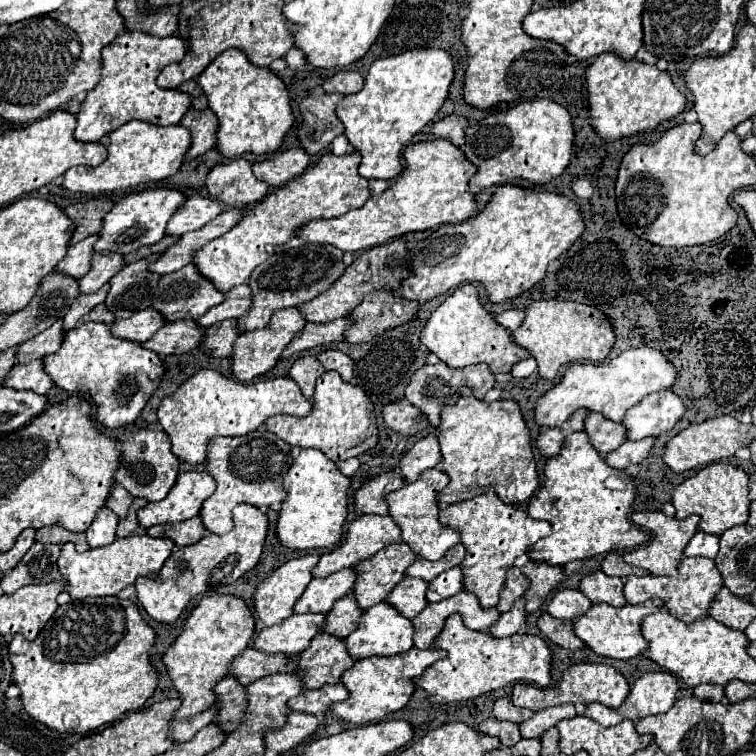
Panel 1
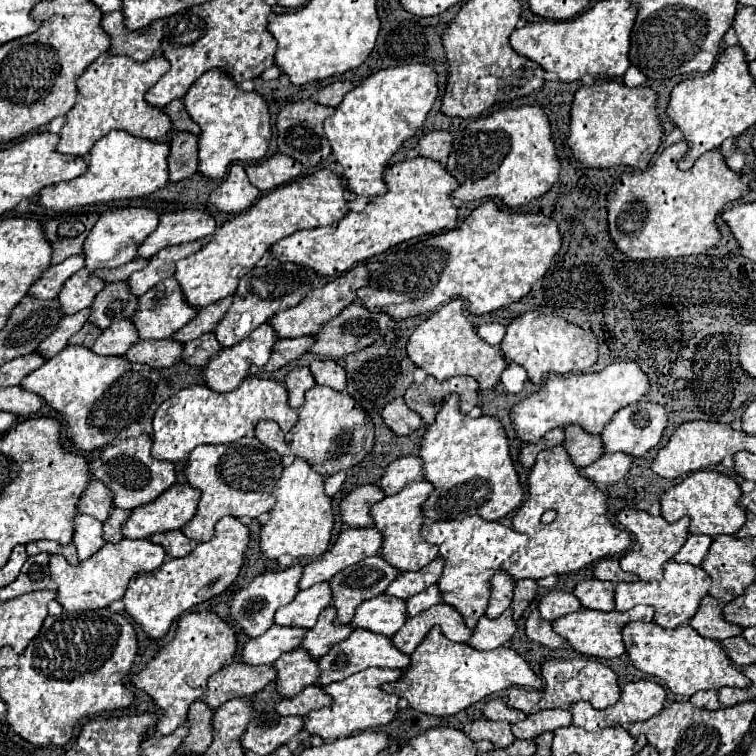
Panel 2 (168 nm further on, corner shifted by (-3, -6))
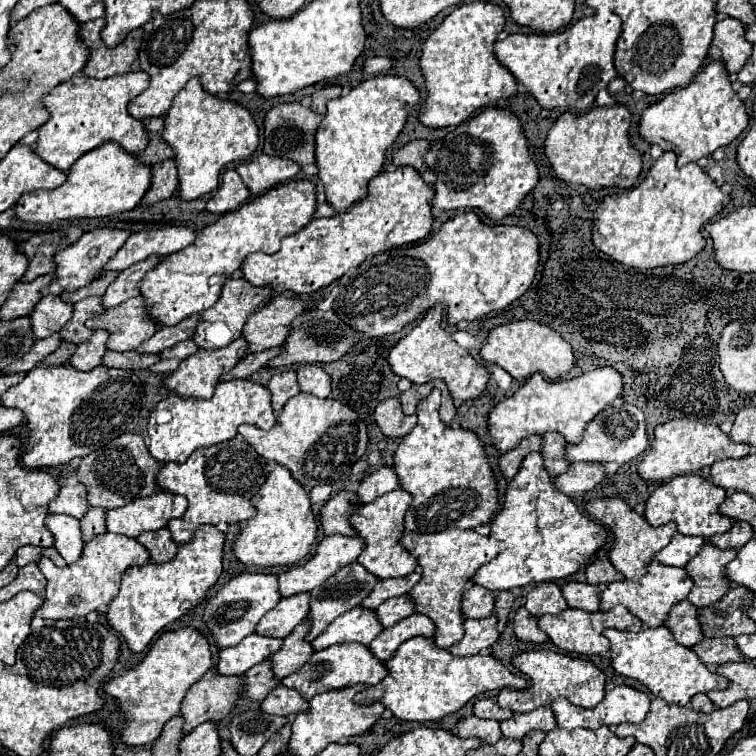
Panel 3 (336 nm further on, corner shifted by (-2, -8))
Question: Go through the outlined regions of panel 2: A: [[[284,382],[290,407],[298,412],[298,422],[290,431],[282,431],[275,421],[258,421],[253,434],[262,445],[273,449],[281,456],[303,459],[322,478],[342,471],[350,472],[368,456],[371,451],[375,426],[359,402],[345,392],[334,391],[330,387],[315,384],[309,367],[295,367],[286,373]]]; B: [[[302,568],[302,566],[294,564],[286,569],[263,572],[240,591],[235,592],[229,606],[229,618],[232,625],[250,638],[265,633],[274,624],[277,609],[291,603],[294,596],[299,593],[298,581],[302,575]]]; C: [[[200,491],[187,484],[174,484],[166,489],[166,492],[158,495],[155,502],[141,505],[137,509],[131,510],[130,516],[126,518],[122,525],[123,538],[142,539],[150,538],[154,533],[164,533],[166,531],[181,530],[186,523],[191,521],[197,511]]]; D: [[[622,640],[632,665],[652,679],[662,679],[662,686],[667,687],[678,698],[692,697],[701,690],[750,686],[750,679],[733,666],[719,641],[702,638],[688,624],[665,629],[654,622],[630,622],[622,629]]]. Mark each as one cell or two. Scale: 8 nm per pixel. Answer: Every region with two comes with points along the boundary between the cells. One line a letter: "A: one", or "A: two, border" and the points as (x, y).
A: two, border (314, 383), (304, 394), (303, 402), (297, 410)
B: one
C: one
D: one

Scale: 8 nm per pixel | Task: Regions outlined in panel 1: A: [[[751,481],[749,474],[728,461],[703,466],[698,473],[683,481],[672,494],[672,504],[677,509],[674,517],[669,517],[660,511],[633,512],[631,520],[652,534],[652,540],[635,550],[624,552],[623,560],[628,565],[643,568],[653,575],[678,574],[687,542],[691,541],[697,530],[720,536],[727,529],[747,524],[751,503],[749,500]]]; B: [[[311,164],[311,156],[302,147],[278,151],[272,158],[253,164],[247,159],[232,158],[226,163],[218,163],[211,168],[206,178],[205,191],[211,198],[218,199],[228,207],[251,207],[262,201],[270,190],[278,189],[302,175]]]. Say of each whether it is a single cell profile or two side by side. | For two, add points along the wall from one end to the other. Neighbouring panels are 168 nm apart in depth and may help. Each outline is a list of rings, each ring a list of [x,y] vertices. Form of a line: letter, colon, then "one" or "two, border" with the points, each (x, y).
A: two, border (674, 517), (681, 519), (694, 513), (699, 518), (699, 529)
B: two, border (252, 164), (252, 172), (272, 188)

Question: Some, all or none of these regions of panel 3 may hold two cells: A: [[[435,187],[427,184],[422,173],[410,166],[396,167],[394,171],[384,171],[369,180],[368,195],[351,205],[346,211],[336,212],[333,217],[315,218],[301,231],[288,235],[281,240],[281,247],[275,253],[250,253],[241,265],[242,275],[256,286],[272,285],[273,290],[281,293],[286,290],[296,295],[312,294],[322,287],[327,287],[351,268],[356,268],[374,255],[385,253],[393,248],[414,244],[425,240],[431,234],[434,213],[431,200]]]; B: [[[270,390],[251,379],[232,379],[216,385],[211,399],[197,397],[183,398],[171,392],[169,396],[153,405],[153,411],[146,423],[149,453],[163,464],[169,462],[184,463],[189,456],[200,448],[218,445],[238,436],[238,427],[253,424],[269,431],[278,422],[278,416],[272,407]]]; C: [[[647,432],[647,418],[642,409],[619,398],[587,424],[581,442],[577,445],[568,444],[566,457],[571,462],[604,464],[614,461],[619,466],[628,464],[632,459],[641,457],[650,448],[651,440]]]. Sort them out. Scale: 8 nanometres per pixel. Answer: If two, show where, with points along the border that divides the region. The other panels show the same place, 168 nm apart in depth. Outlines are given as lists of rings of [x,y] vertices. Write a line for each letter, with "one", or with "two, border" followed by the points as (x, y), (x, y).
A: one
B: one
C: one

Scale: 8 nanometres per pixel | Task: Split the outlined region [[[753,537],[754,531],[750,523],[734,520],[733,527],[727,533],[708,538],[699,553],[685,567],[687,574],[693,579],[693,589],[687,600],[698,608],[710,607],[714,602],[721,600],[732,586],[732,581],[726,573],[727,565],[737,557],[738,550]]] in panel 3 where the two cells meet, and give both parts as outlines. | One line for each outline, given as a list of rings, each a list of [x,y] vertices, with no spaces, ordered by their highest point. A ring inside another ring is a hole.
[[[734,520],[733,527],[727,533],[708,538],[707,541],[713,543],[721,549],[741,549],[750,539],[753,539],[754,531],[750,523],[746,521]]]
[[[705,542],[699,553],[685,567],[693,579],[693,589],[687,600],[698,608],[710,607],[728,593],[732,581],[727,577],[727,565],[737,557],[738,549],[721,549]]]

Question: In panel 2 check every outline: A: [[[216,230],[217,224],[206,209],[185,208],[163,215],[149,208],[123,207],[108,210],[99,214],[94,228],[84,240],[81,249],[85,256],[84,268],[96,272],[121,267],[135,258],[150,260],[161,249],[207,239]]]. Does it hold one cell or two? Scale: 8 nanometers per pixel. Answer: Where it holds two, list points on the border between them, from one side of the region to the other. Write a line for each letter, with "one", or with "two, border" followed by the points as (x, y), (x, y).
A: two, border (161, 215), (155, 227), (138, 246), (136, 257)

